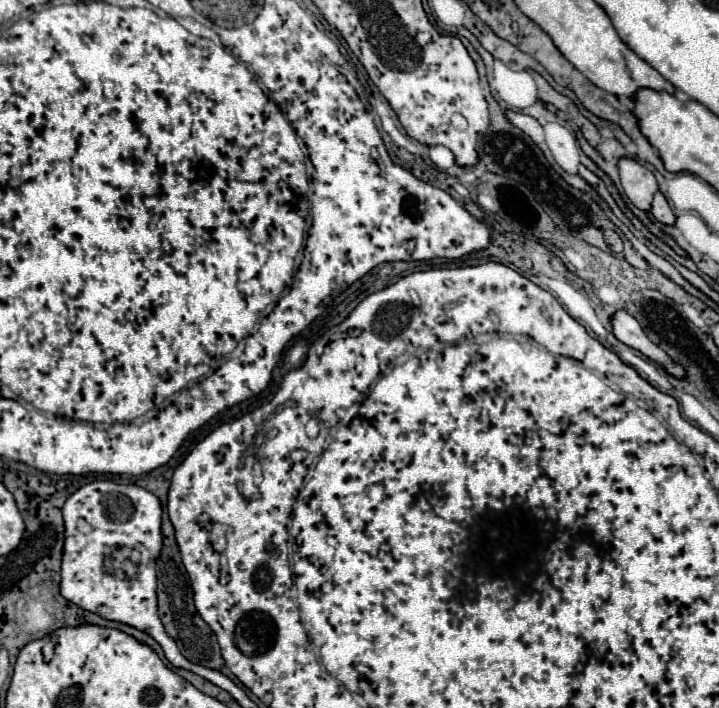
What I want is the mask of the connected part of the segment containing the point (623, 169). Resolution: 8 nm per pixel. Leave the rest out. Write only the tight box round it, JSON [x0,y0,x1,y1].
[619,158,657,212]

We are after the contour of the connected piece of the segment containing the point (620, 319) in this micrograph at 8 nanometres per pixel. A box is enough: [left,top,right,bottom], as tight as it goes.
[611,310,685,378]

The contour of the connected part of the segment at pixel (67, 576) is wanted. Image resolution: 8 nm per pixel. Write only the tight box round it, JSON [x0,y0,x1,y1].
[61,558,227,688]

